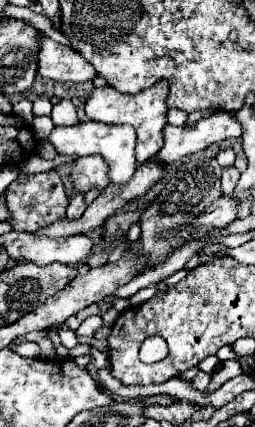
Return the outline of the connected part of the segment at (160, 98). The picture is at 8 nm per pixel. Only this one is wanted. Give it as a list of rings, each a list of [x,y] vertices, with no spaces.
[[[165,79],[157,81],[153,87],[143,89],[137,95],[123,95],[113,87],[103,87],[103,89],[93,89],[85,113],[91,121],[99,123],[129,123],[137,131],[137,161],[145,163],[147,159],[153,159],[157,151],[163,147],[163,127],[167,123],[167,93],[169,93],[169,83]]]

